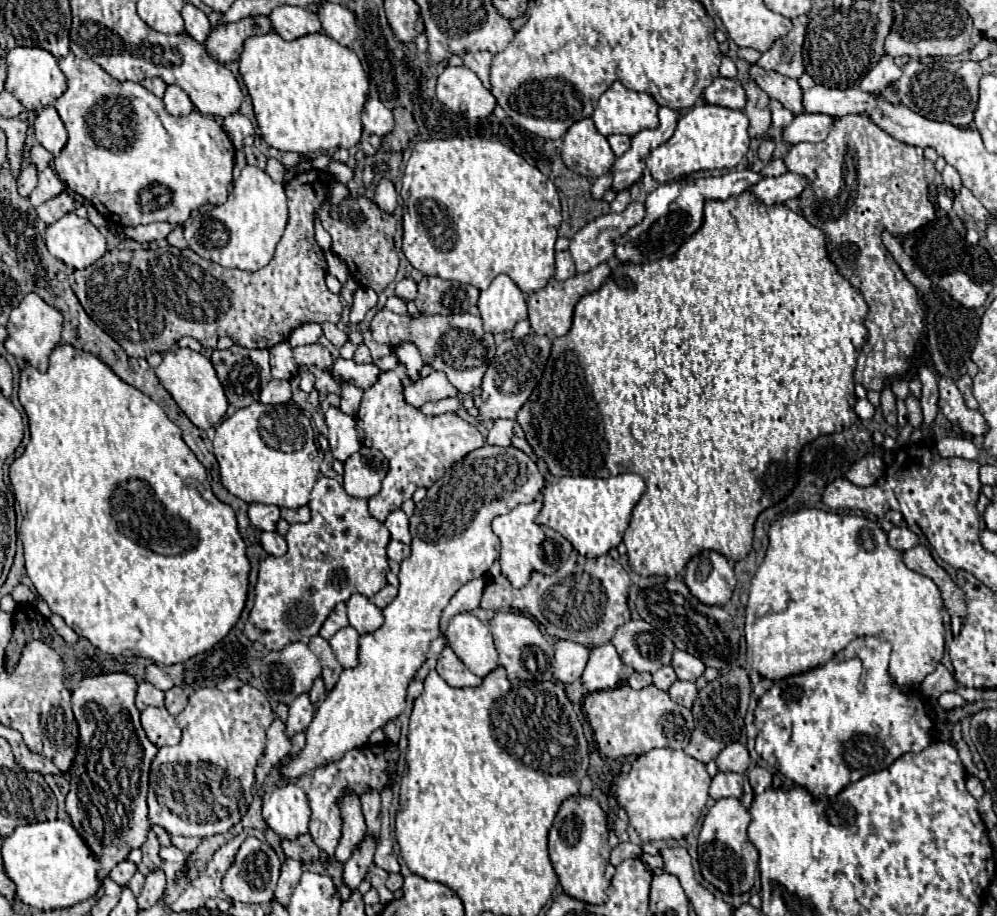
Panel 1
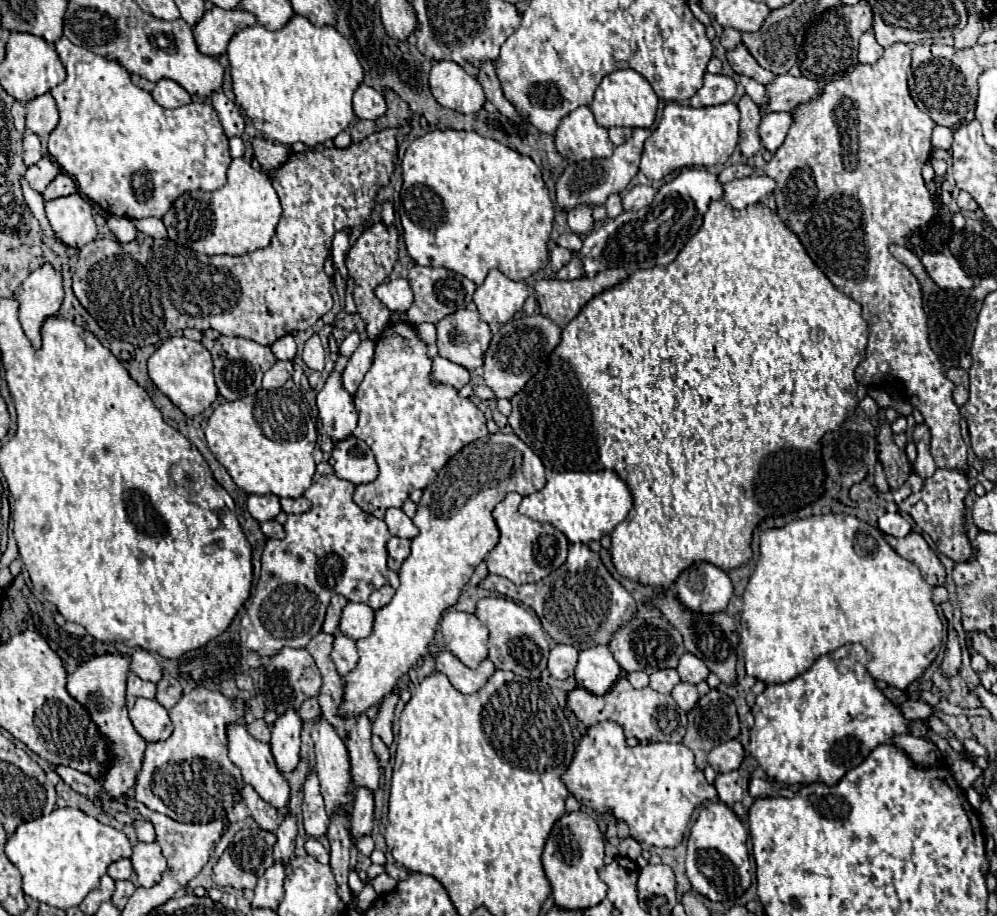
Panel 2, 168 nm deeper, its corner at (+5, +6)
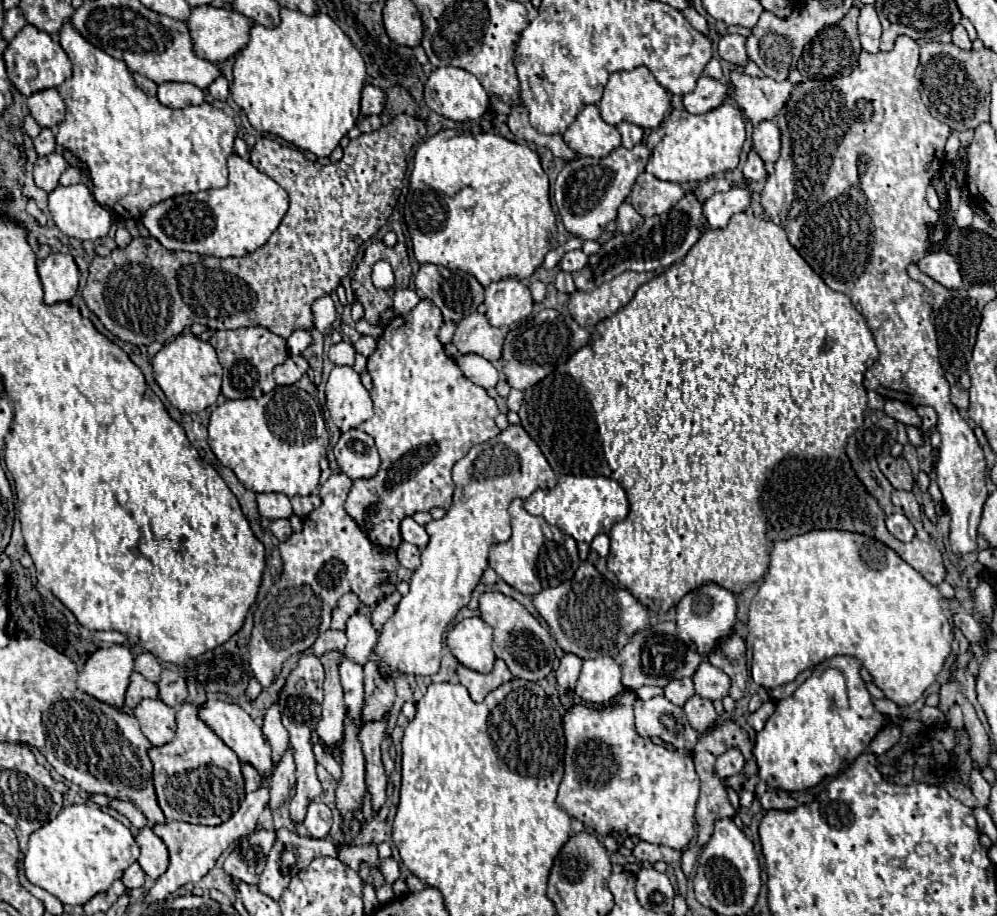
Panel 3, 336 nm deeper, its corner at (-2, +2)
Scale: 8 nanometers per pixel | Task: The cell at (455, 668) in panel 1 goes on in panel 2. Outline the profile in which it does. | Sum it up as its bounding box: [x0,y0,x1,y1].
[437,650,495,694]

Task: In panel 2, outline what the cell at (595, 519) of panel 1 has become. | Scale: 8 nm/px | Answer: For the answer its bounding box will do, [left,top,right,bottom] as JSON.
[519,472,633,542]

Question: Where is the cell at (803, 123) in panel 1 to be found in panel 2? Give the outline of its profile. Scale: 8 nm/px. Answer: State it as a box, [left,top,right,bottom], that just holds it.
[759,112,793,152]

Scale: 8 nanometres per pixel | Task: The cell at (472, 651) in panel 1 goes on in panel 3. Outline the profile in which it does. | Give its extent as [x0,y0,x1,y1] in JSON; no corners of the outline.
[446,618,494,672]

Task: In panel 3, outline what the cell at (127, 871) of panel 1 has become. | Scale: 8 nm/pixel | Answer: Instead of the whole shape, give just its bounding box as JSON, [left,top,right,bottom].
[122,864,146,890]

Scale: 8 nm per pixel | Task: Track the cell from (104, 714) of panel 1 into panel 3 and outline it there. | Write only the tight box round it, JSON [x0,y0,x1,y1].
[78,646,134,708]

